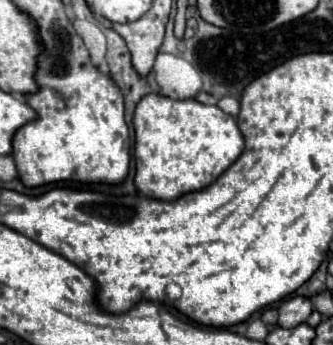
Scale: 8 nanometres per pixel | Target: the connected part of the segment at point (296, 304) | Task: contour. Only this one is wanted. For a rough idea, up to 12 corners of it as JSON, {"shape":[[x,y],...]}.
{"shape":[[306,297],[284,299],[278,307],[278,325],[294,329],[312,313]]}

